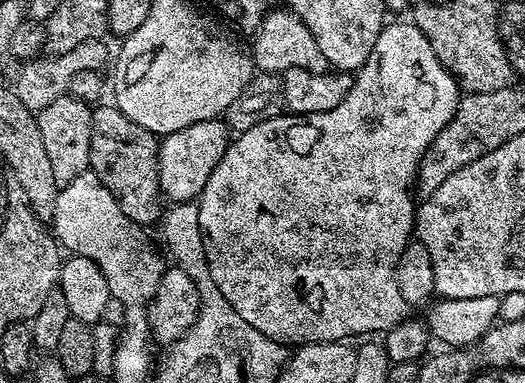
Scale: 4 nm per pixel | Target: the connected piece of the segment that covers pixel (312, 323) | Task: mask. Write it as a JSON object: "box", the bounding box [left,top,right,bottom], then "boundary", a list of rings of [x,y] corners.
{"box":[197,20,459,347],"boundary":[[[408,20],[405,21],[399,22],[398,25],[386,24],[381,30],[367,63],[363,63],[360,69],[356,70],[351,91],[347,99],[339,103],[339,107],[331,107],[331,111],[322,113],[294,113],[284,115],[285,117],[274,115],[255,123],[249,130],[238,132],[230,140],[227,151],[223,159],[219,159],[215,171],[211,171],[211,179],[207,179],[207,187],[203,187],[197,201],[199,227],[205,240],[205,254],[211,279],[215,279],[215,287],[223,291],[223,299],[227,299],[227,303],[231,303],[231,307],[235,307],[237,314],[246,323],[251,323],[255,331],[263,331],[263,335],[281,342],[286,347],[300,347],[313,341],[344,342],[346,339],[353,339],[349,337],[381,335],[406,316],[405,300],[403,295],[397,293],[397,264],[399,255],[403,255],[403,247],[409,245],[415,233],[413,188],[417,168],[423,159],[425,148],[455,115],[459,86],[457,80],[445,70],[443,63],[439,63],[435,51],[431,51],[431,43],[427,43],[423,31],[419,31],[419,27]]]}

